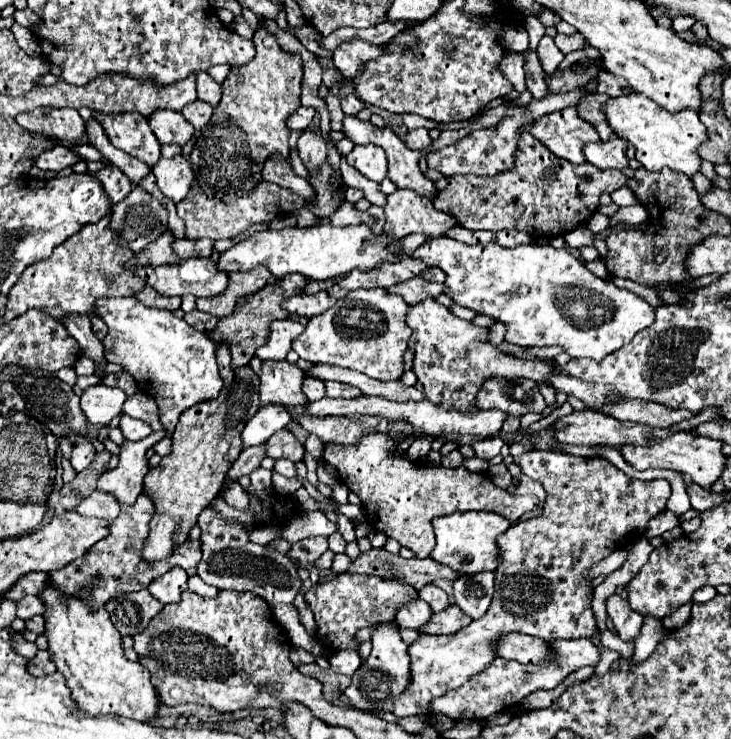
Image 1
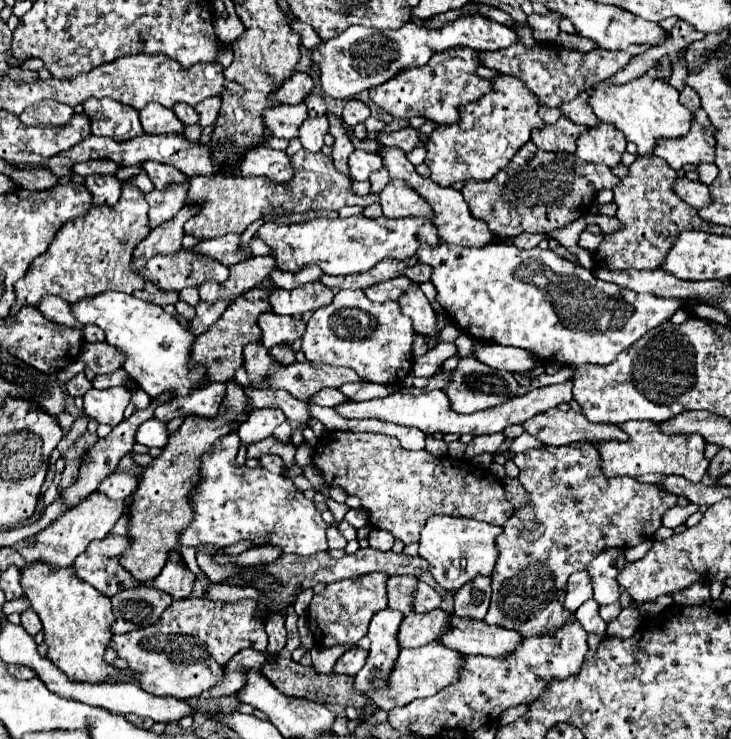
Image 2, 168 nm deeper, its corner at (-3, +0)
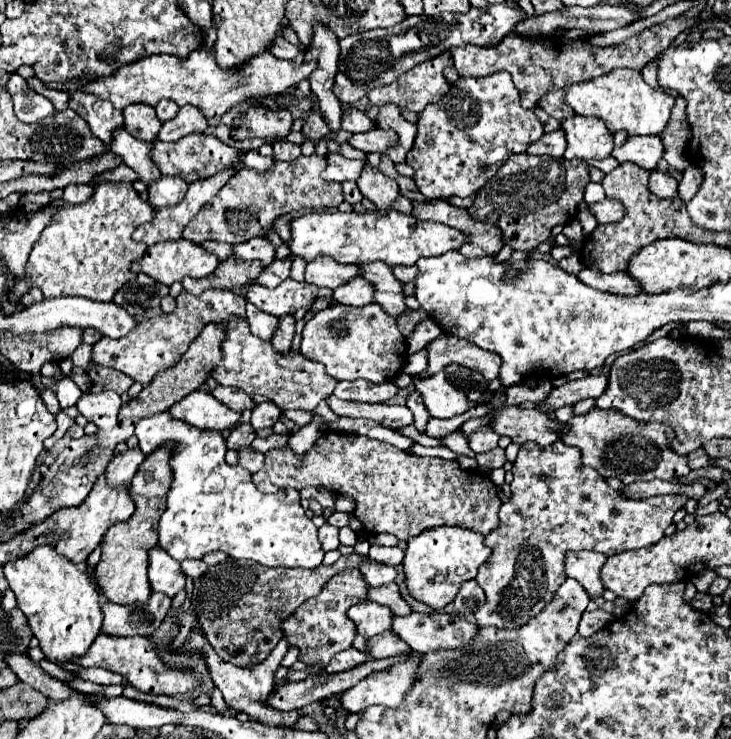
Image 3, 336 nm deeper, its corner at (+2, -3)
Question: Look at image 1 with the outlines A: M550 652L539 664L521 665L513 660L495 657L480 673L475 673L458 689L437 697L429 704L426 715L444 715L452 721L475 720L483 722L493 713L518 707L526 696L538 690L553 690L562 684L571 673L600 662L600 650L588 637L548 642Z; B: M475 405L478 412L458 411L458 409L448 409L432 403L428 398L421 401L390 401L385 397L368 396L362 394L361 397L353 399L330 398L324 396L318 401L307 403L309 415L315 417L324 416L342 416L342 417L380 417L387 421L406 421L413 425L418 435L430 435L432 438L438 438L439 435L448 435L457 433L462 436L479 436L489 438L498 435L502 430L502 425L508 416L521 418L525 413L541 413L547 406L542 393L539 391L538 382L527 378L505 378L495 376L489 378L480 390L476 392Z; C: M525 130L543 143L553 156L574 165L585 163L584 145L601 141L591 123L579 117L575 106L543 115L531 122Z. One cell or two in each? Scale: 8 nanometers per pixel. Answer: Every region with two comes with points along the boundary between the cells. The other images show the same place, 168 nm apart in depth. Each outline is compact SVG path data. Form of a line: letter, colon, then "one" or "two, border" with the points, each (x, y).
A: one
B: two, border (479, 410), (494, 408), (509, 415)
C: one

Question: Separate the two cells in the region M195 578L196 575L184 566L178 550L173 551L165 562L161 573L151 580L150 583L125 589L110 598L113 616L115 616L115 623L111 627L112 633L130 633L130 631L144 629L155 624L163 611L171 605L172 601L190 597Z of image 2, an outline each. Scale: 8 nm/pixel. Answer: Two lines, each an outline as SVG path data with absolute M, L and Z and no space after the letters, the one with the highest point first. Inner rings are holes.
M178 550L169 555L161 573L150 581L150 586L170 595L174 601L190 597L196 575L182 562Z
M148 583L120 591L110 601L115 616L112 633L122 634L155 624L174 599Z

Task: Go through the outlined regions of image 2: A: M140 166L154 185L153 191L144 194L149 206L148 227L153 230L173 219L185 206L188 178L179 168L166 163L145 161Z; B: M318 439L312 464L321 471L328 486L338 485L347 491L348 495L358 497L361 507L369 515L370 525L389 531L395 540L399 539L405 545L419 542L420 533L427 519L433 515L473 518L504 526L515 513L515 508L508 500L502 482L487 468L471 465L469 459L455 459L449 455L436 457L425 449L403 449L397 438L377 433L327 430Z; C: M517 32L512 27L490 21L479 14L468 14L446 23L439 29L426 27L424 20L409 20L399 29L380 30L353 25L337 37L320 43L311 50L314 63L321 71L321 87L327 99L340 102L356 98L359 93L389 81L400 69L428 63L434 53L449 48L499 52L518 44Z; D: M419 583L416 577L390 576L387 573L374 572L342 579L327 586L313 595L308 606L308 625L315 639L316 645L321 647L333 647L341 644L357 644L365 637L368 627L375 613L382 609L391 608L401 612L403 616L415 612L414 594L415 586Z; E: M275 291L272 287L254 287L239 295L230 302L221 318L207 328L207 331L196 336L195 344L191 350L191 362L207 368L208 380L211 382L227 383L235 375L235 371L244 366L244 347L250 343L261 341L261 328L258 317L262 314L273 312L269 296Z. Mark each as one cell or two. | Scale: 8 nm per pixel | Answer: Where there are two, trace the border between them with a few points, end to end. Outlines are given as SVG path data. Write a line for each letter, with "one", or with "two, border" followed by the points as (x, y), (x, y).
A: two, border (186, 183), (172, 183), (162, 190), (154, 189)
B: one
C: one
D: two, border (389, 575), (386, 580), (388, 607)
E: one

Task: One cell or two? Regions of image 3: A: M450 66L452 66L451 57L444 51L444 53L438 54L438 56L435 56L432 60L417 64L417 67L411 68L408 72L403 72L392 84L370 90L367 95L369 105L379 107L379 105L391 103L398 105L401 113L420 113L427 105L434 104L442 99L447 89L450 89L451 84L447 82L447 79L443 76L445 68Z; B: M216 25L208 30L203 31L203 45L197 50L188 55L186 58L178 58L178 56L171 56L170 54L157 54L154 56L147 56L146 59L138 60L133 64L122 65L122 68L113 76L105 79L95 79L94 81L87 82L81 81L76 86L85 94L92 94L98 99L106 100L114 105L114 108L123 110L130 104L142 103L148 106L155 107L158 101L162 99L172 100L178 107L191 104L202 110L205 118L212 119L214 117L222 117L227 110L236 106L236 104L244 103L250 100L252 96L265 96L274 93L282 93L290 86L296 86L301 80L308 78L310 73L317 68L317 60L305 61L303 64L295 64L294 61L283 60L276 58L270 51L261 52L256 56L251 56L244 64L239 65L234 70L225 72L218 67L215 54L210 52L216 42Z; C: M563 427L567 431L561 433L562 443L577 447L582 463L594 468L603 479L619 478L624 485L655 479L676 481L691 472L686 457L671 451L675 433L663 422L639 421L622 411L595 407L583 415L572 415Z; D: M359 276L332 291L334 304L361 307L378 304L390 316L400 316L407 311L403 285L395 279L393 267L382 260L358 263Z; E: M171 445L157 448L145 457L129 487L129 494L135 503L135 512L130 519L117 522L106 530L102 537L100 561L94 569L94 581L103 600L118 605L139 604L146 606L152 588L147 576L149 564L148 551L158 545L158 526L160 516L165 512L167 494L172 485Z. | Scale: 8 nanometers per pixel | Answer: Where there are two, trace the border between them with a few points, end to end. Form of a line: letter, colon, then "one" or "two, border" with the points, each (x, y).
A: one
B: one
C: one
D: two, border (359, 275), (372, 288), (374, 302)
E: one

